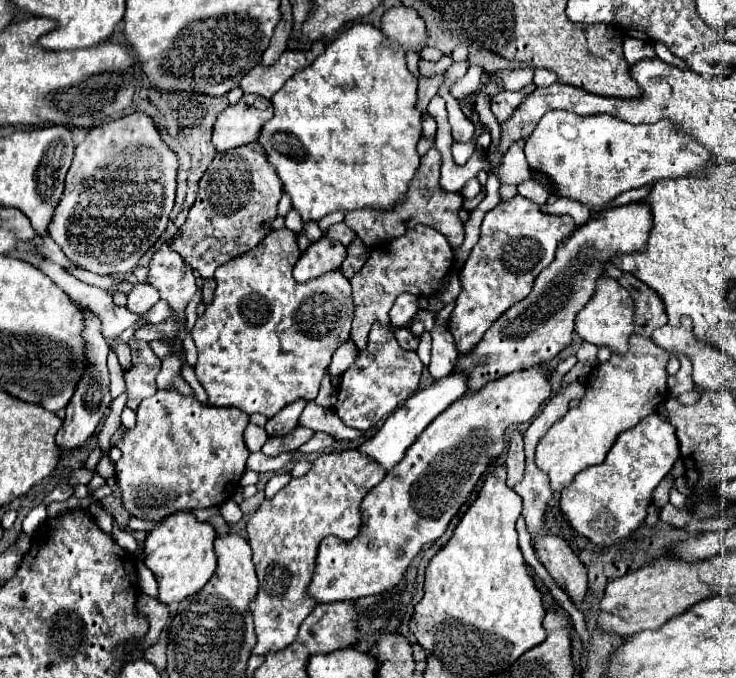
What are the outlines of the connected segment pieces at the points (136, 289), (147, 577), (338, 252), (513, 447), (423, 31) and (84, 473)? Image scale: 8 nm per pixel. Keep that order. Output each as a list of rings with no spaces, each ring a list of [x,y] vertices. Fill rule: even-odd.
[[[133,282],[133,290],[127,294],[126,307],[128,310],[131,310],[131,312],[143,314],[143,312],[147,312],[157,300],[159,300],[159,292],[155,292],[153,286],[141,284],[141,282]]]
[[[139,561],[136,566],[138,576],[137,586],[141,588],[141,592],[149,594],[153,598],[157,598],[158,586],[153,573],[145,566],[143,561]]]
[[[323,236],[317,242],[309,244],[305,254],[297,260],[293,276],[297,282],[309,282],[313,278],[319,278],[331,270],[337,270],[345,260],[345,254],[347,250],[341,242]]]
[[[513,430],[509,436],[509,450],[507,450],[507,486],[515,486],[523,478],[525,470],[525,454],[523,454],[523,436],[519,430]]]
[[[407,6],[389,8],[381,18],[381,30],[393,50],[403,48],[405,52],[413,50],[419,54],[429,40],[425,20],[417,14],[417,10]]]
[[[80,468],[72,473],[69,479],[69,484],[73,487],[76,487],[77,485],[80,485],[80,484],[88,485],[94,473],[95,473],[95,470],[92,473],[86,468]]]

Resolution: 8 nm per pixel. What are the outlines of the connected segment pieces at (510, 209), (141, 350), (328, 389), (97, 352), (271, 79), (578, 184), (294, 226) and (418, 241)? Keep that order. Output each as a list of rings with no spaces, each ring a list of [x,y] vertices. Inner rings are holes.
[[[521,194],[507,202],[499,202],[485,214],[479,242],[459,272],[463,290],[447,326],[457,342],[459,354],[473,350],[505,310],[529,296],[535,278],[553,262],[557,246],[571,236],[571,230],[575,230],[575,222],[569,214],[543,212],[537,202]]]
[[[129,340],[131,352],[133,352],[133,366],[125,372],[125,384],[127,384],[127,406],[137,410],[143,398],[153,396],[157,392],[155,378],[161,370],[161,360],[151,352],[149,344],[143,340]]]
[[[326,368],[318,396],[314,401],[316,402],[316,404],[324,408],[331,408],[335,405],[337,397],[338,390],[334,389],[334,387],[332,386],[329,372],[328,369]]]
[[[91,310],[83,312],[85,328],[83,328],[83,340],[87,346],[87,370],[83,372],[83,378],[79,378],[79,386],[75,388],[75,394],[71,402],[67,404],[67,416],[63,420],[63,426],[57,432],[57,444],[65,450],[77,448],[87,442],[87,438],[95,432],[97,424],[103,420],[107,414],[107,408],[111,406],[111,394],[109,394],[109,370],[107,370],[107,354],[109,354],[109,344],[101,332],[101,322],[91,314]]]
[[[283,52],[281,60],[277,60],[271,66],[255,66],[247,72],[247,76],[241,80],[243,94],[259,94],[263,98],[271,98],[283,84],[289,80],[297,70],[309,64],[307,52]]]
[[[553,110],[539,120],[527,138],[525,156],[531,170],[543,172],[555,182],[557,196],[581,200],[595,212],[625,190],[649,186],[663,178],[699,174],[713,152],[675,132],[665,120],[635,126],[609,114],[577,116],[567,110]]]
[[[289,210],[289,214],[285,216],[285,226],[293,232],[299,232],[303,230],[303,220],[299,218],[299,212],[297,210]]]
[[[415,226],[407,234],[395,238],[393,242],[373,248],[365,266],[351,278],[353,302],[355,302],[351,340],[357,344],[357,348],[363,350],[367,346],[367,336],[375,322],[381,322],[383,326],[389,324],[389,310],[393,306],[393,300],[401,292],[411,292],[415,296],[425,298],[435,296],[451,264],[453,264],[451,244],[441,232],[429,226]]]

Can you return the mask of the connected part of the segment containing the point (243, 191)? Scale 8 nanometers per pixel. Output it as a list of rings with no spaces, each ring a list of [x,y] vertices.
[[[257,142],[215,154],[199,182],[199,194],[181,228],[181,236],[173,242],[173,250],[203,278],[213,278],[221,264],[253,250],[271,232],[281,194],[281,180],[267,164],[265,152]]]

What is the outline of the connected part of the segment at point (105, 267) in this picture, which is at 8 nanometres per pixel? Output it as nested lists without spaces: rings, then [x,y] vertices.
[[[135,112],[119,120],[103,122],[75,148],[75,158],[65,178],[65,192],[53,214],[49,234],[77,266],[101,276],[125,274],[137,266],[141,256],[163,234],[175,202],[175,178],[177,158],[161,142],[157,128],[147,114]]]

